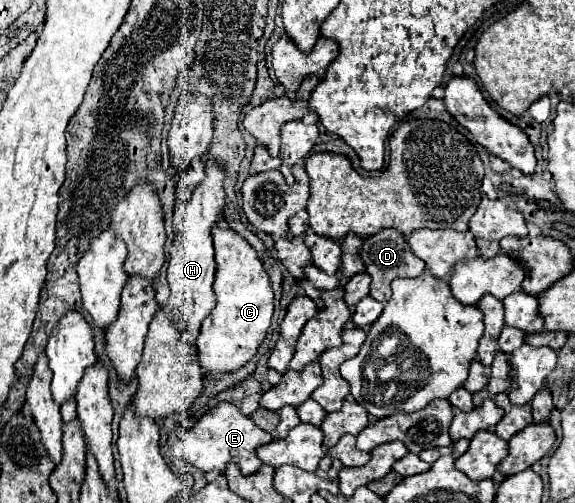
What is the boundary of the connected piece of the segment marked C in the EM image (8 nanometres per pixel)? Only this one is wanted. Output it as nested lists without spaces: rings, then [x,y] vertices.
[[[216,225],[212,229],[212,239],[216,259],[216,279],[212,287],[216,293],[216,305],[202,321],[196,347],[204,373],[220,375],[238,371],[256,355],[272,321],[274,293],[256,251],[236,231]]]

